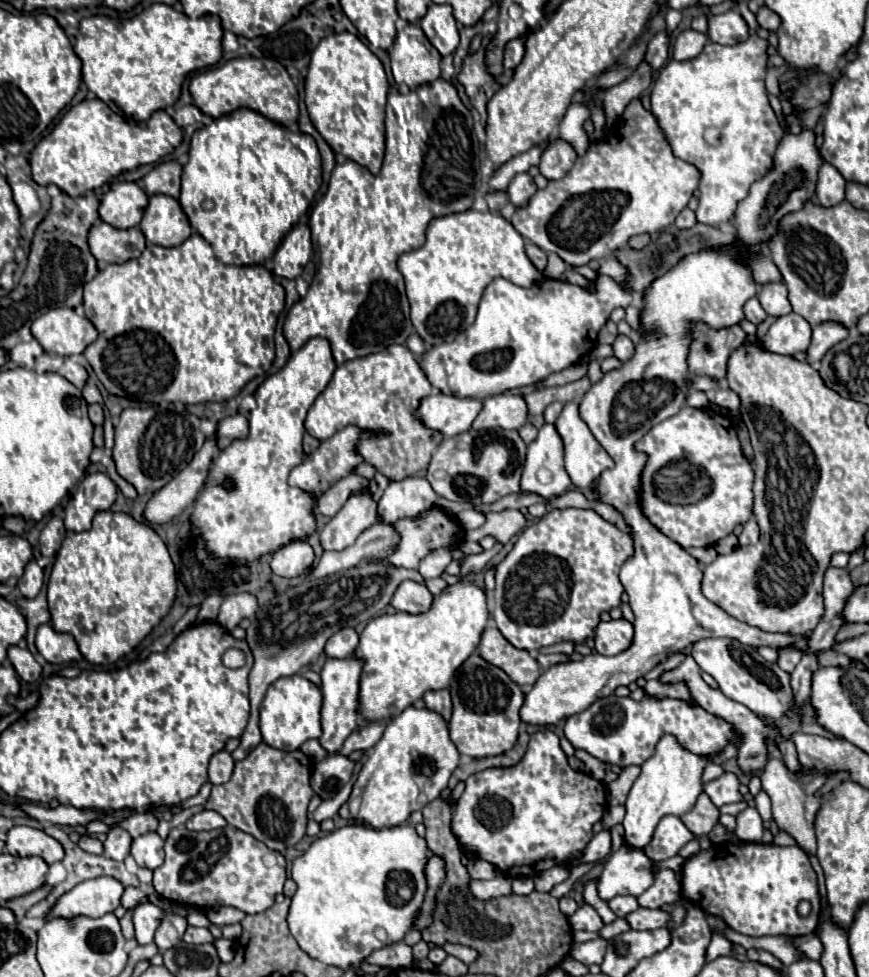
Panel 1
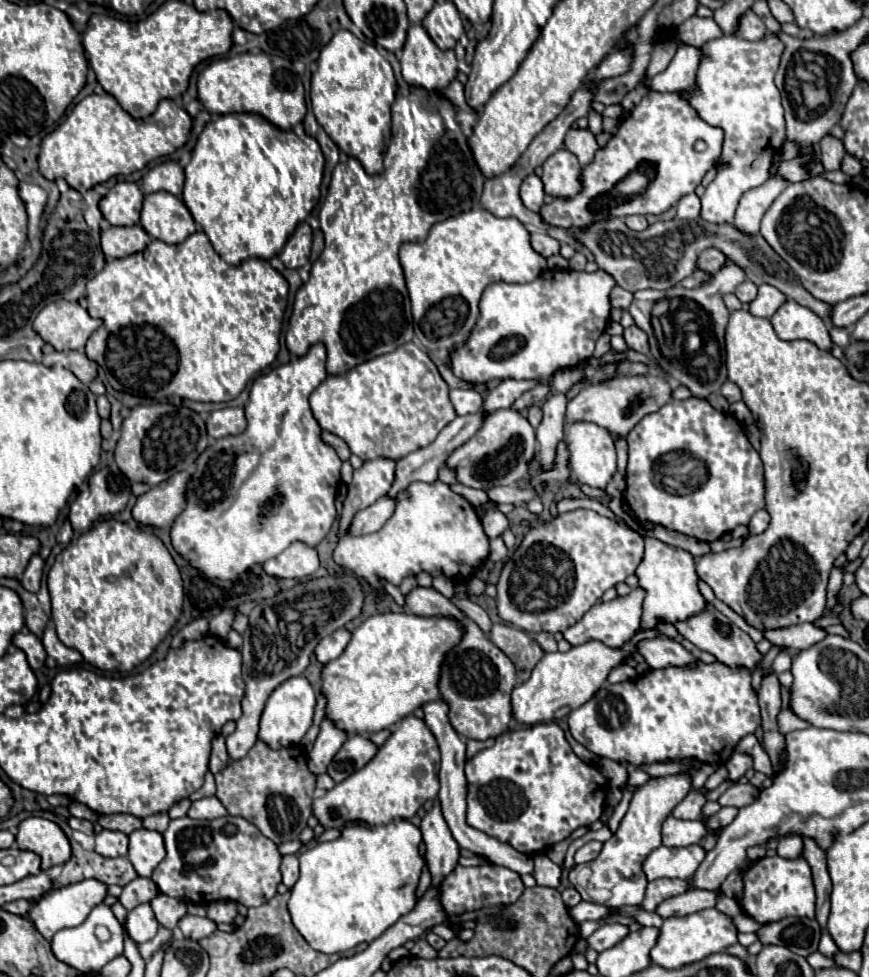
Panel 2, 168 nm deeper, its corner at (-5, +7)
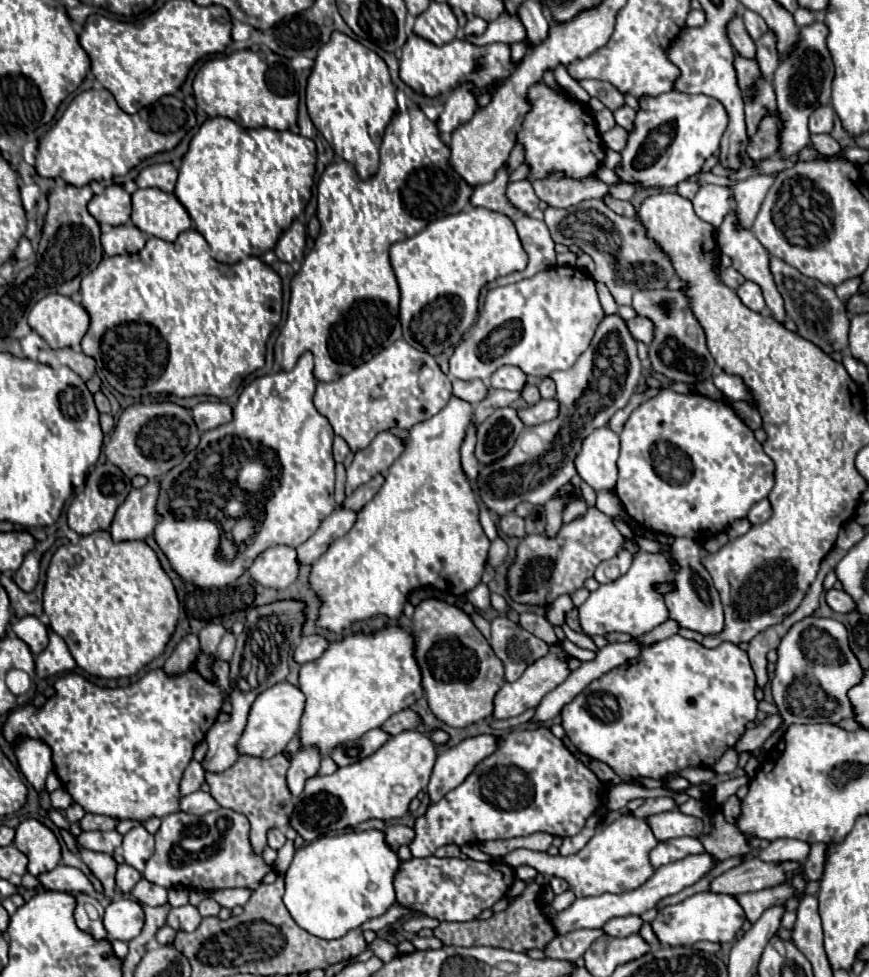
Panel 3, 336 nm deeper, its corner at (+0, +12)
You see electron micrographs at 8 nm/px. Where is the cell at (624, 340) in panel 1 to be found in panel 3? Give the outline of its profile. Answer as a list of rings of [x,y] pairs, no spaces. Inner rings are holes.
[[[636,316],[634,320],[628,322],[628,330],[632,332],[632,336],[644,344],[650,344],[650,340],[654,340],[654,324],[650,324],[650,320],[646,320],[646,316]]]

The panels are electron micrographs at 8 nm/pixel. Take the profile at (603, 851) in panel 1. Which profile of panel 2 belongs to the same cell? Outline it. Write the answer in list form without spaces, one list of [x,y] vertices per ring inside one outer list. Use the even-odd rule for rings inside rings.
[[[589,841],[589,843],[585,843],[581,849],[577,849],[575,863],[581,865],[581,863],[595,861],[595,857],[601,853],[601,849],[603,849],[603,843],[601,841]]]

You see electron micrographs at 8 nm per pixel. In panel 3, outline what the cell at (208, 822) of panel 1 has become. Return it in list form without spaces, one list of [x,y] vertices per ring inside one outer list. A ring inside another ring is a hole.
[[[194,792],[194,794],[188,794],[188,796],[182,796],[180,800],[180,810],[186,812],[186,814],[196,814],[196,816],[202,816],[202,814],[208,814],[212,810],[218,810],[218,802],[208,794],[208,792]]]

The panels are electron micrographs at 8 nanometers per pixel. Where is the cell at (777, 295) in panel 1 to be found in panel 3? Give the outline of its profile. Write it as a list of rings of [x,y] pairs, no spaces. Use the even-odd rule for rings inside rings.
[[[746,280],[738,290],[736,290],[738,298],[742,300],[744,306],[748,306],[750,310],[754,312],[766,312],[766,302],[764,302],[764,296],[762,296],[762,290],[758,288],[758,284]]]

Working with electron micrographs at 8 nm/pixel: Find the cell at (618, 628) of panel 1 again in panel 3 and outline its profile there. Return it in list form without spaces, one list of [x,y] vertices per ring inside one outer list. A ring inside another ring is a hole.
[[[636,552],[632,554],[632,566],[630,570],[608,582],[600,584],[598,590],[590,592],[588,600],[580,606],[580,624],[586,634],[608,634],[608,632],[624,632],[630,636],[640,636],[644,632],[650,632],[658,624],[668,620],[668,608],[664,604],[664,598],[660,592],[654,592],[654,588],[670,578],[670,564],[668,558],[662,554],[652,552]]]

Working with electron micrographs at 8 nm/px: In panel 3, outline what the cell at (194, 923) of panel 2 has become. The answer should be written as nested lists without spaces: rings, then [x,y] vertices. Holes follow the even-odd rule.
[[[192,904],[172,908],[168,912],[168,920],[166,920],[168,926],[172,926],[174,930],[184,930],[184,932],[194,932],[200,922],[202,922],[202,916],[200,916],[198,908]]]

